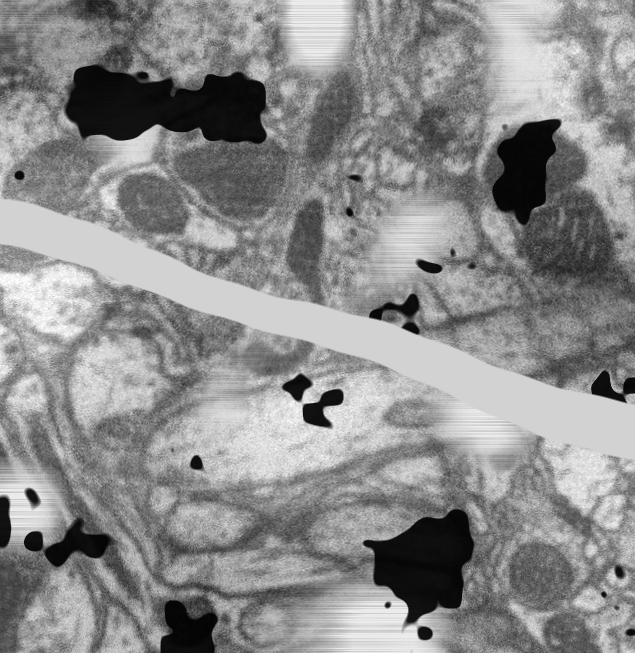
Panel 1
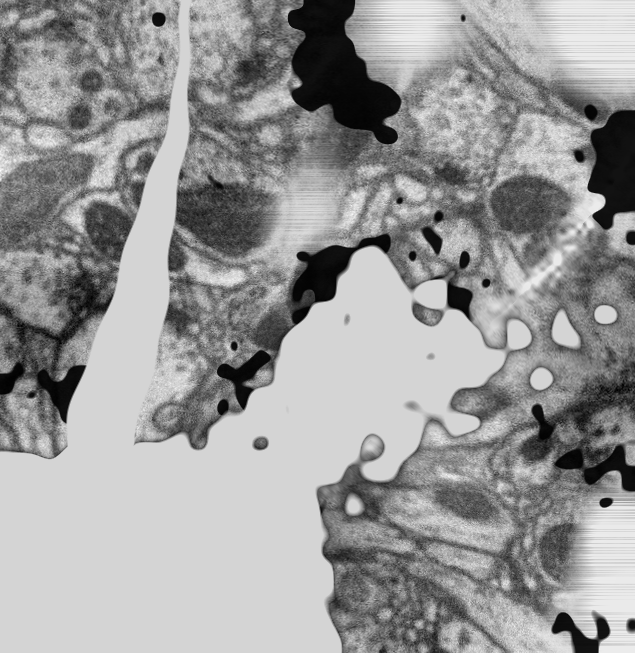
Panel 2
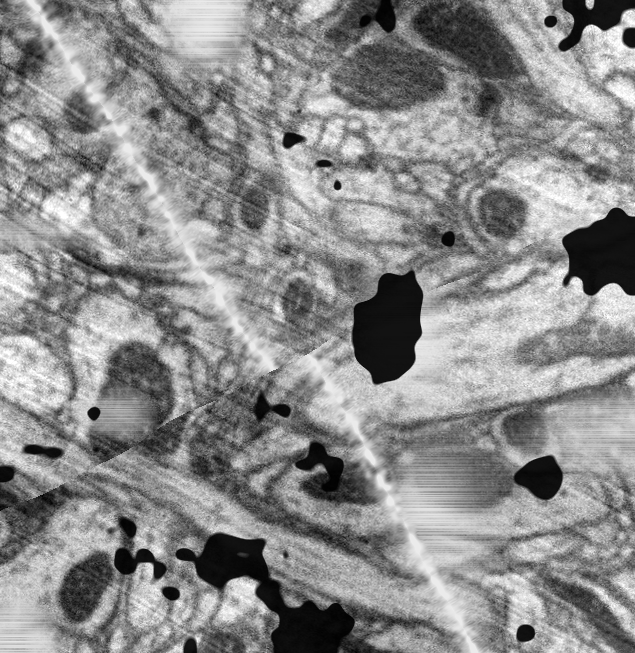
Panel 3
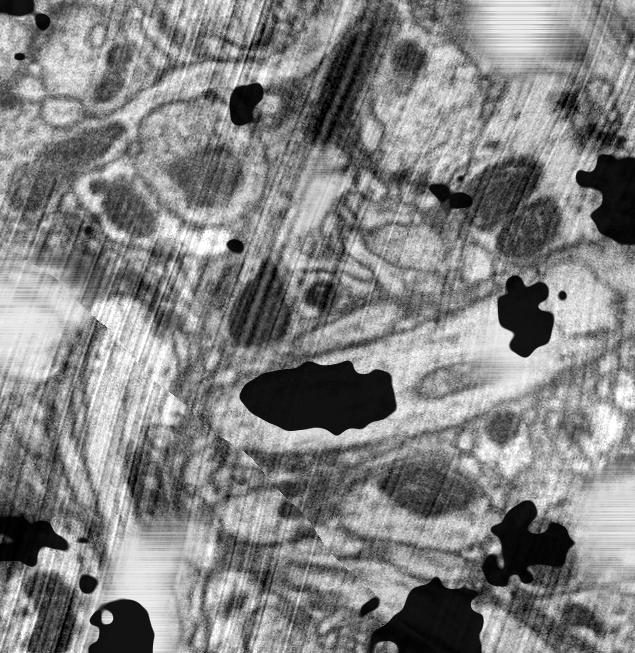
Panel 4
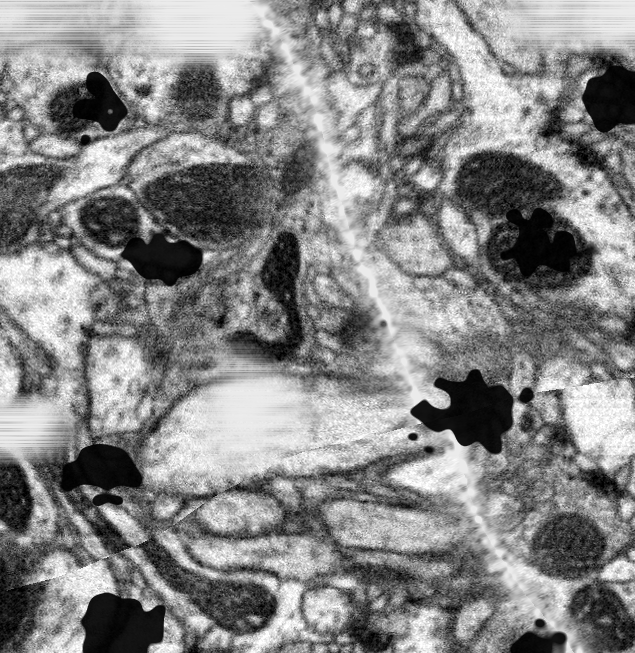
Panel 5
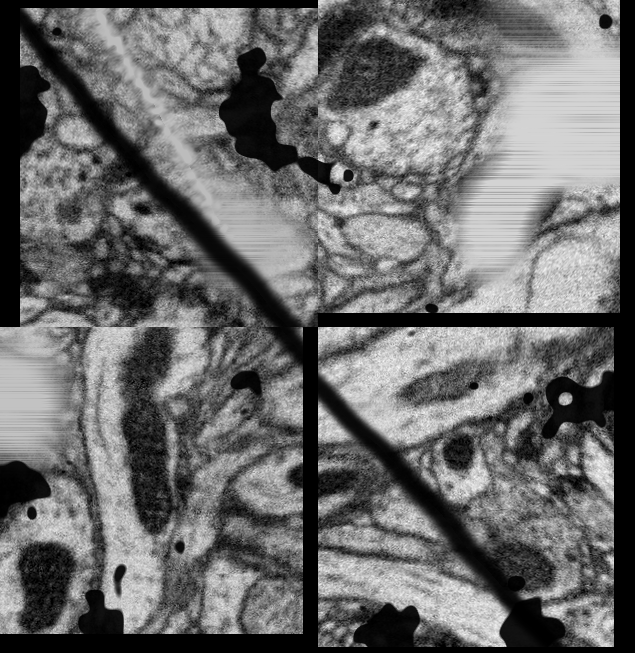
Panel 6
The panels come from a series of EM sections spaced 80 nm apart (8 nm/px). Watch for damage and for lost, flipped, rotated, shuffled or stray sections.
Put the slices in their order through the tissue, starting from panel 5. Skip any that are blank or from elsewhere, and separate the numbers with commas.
5, 1, 2, 4, 6, 3

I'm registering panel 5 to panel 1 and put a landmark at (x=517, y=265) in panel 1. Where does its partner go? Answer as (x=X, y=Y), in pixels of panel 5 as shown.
(x=484, y=275)

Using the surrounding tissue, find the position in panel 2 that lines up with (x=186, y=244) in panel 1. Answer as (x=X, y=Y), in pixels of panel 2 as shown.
(x=187, y=279)

